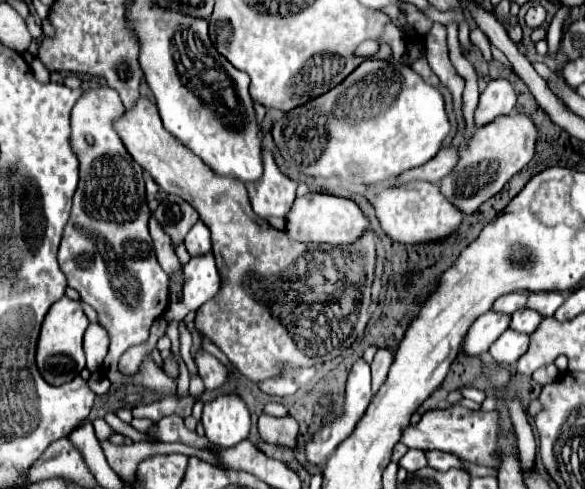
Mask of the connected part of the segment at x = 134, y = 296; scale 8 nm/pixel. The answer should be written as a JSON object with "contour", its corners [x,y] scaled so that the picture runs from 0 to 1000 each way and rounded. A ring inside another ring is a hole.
{"contour":[[[132,151],[135,162],[159,164],[173,180],[166,184],[145,184],[145,196],[132,204],[121,229],[121,280],[120,292],[125,311],[132,311],[135,327],[135,380],[125,401],[125,429],[121,446],[108,470],[104,503],[101,503],[101,544],[104,556],[115,564],[115,581],[128,589],[138,605],[142,618],[149,618],[156,630],[162,630],[169,646],[169,663],[183,675],[186,683],[186,720],[176,740],[176,761],[191,785],[221,787],[232,785],[244,789],[262,802],[277,808],[296,806],[303,796],[303,781],[297,773],[289,773],[279,765],[275,751],[262,738],[258,724],[244,736],[238,759],[227,769],[210,769],[200,757],[200,740],[207,724],[234,703],[244,703],[255,691],[255,671],[265,658],[265,650],[275,650],[279,638],[285,634],[289,622],[289,581],[285,581],[285,560],[272,544],[265,528],[265,511],[258,507],[262,491],[255,483],[255,421],[248,413],[248,372],[244,372],[244,344],[224,323],[224,315],[214,307],[207,282],[193,266],[190,249],[210,233],[210,213],[207,200],[197,184],[183,180],[176,160],[157,160],[147,151]],[[149,274],[156,274],[159,290],[149,290]]]}

